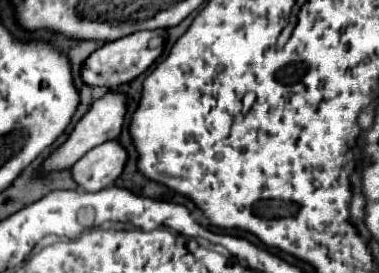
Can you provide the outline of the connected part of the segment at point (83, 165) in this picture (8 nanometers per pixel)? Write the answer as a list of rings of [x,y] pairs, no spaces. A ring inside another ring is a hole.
[[[105,141],[103,145],[87,151],[73,167],[73,181],[85,191],[101,191],[121,175],[127,161],[127,151],[117,141]]]

